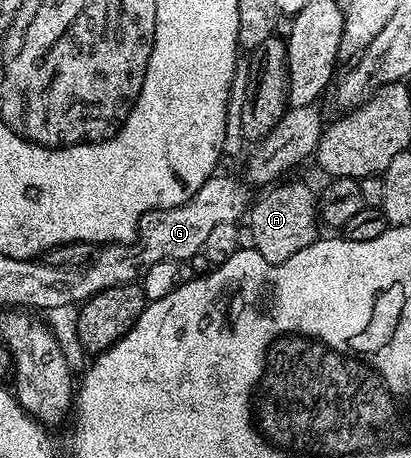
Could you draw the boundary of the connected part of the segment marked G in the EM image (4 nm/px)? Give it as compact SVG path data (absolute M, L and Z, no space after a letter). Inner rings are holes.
M213 174L186 201L165 211L147 211L140 219L138 241L127 245L104 245L95 252L94 258L83 264L70 267L57 267L56 264L36 259L24 259L20 263L20 301L23 306L37 312L49 313L59 306L83 304L102 289L117 287L119 283L139 280L143 271L164 263L167 259L192 259L204 247L204 242L219 227L232 223L250 207L249 188L243 182L231 179L228 175ZM41 262L41 263L40 263ZM32 307L37 307L32 308ZM40 310L40 311L39 311Z

